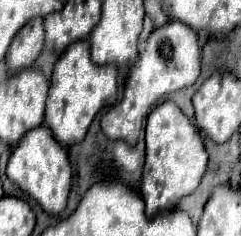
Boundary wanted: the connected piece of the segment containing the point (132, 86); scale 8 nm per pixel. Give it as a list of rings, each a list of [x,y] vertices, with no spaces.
[[[169,21],[163,27],[157,27],[129,71],[123,99],[117,105],[109,107],[101,117],[103,133],[109,139],[121,139],[129,145],[135,145],[141,133],[143,117],[147,117],[153,103],[157,105],[161,97],[193,85],[195,79],[199,77],[199,61],[201,61],[199,39],[189,25],[183,25],[181,21]]]

